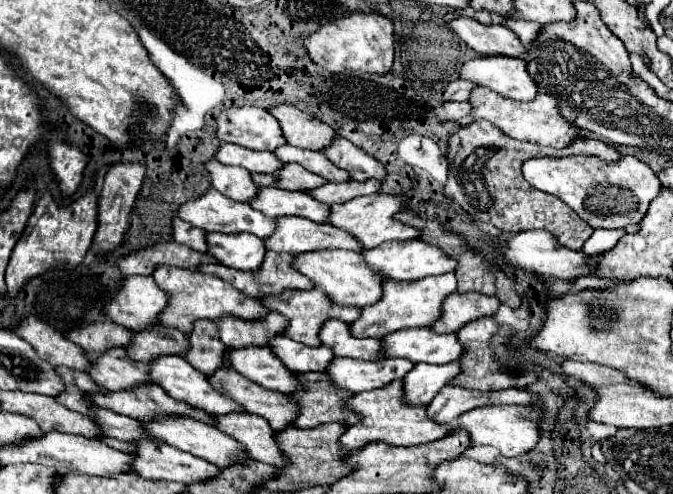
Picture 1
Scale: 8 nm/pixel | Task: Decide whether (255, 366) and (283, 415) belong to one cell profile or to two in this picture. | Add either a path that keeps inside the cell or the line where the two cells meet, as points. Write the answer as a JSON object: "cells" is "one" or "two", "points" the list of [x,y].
{"cells":"two","points":[[230,368],[267,389],[291,395]]}

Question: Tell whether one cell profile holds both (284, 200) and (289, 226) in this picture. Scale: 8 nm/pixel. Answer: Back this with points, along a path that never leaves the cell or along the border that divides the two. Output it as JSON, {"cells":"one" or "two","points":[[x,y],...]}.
{"cells":"two","points":[[276,220],[279,217],[297,216],[304,217],[305,219],[310,219],[311,221],[315,221],[315,223],[318,224],[330,223]]}

